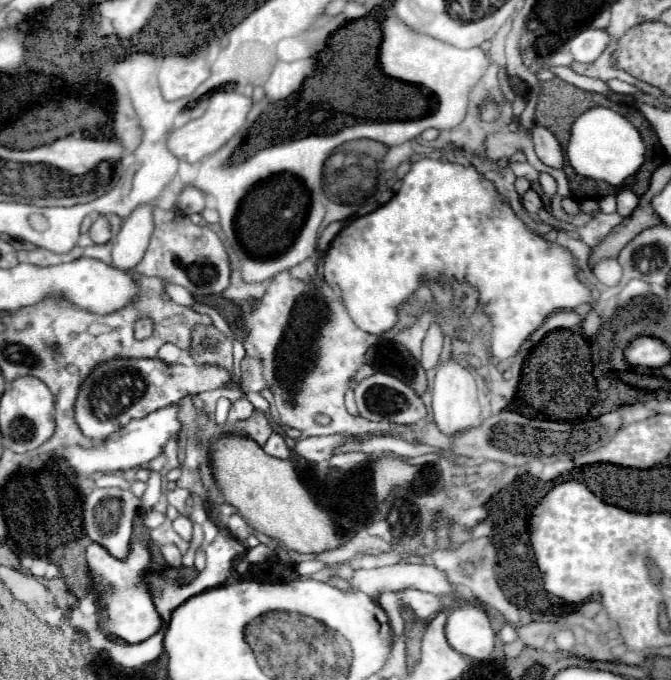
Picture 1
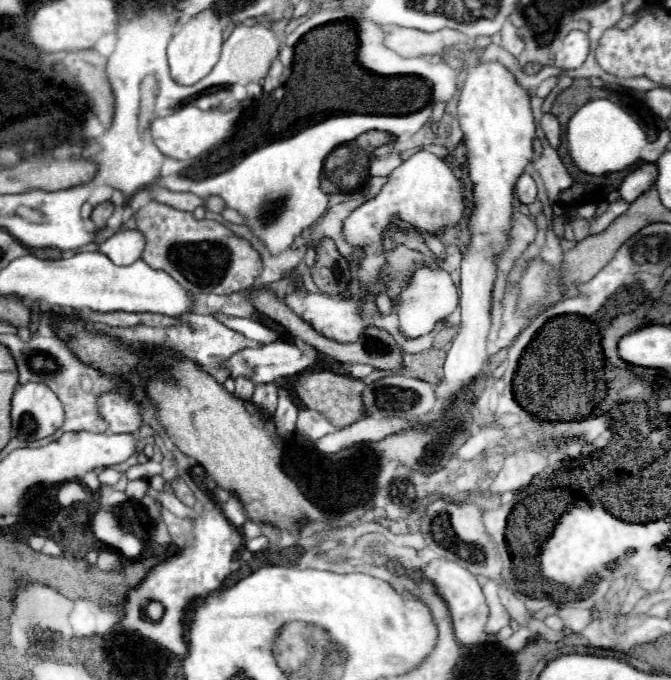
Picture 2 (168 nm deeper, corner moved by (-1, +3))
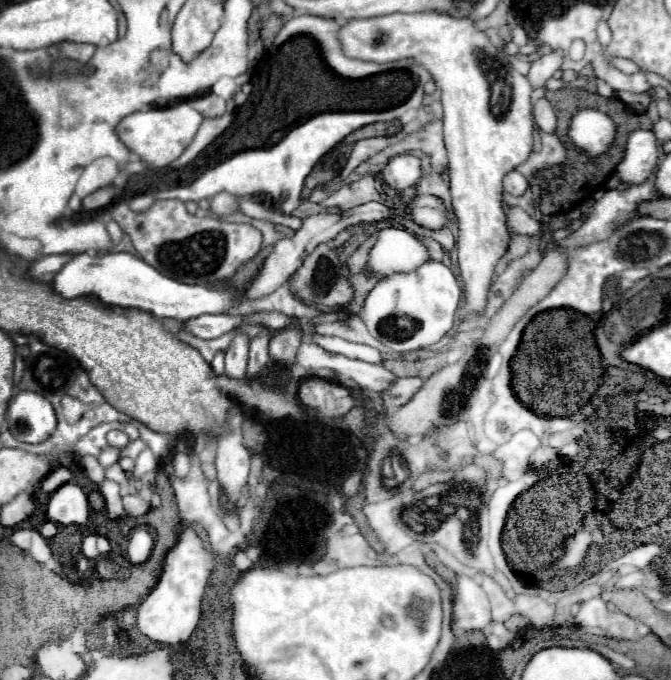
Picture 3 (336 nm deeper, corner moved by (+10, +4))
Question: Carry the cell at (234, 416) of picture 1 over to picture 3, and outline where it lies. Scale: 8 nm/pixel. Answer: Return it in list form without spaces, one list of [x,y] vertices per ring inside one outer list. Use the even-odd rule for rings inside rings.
[[[237,335],[227,353],[225,353],[225,375],[231,379],[245,379],[247,369],[247,351],[249,351],[249,339],[245,335]]]

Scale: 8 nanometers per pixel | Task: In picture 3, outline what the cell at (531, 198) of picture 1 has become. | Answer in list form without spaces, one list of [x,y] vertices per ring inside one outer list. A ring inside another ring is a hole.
[[[509,171],[505,175],[505,179],[503,179],[503,187],[511,195],[523,195],[527,191],[529,183],[527,183],[527,179],[519,171]]]

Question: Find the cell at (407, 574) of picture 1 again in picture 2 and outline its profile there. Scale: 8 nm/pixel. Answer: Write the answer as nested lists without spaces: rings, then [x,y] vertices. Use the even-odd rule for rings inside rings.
[[[434,560],[430,562],[426,568],[422,568],[422,574],[438,588],[438,594],[446,600],[452,620],[454,620],[454,630],[456,630],[456,638],[462,644],[476,644],[484,638],[484,626],[488,620],[488,604],[484,600],[484,592],[482,586],[478,584],[476,576],[470,574],[468,570],[464,570],[460,564],[456,562],[446,562],[446,560]]]

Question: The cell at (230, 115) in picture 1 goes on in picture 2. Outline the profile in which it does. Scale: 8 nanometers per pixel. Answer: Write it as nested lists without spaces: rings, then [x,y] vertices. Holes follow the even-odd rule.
[[[228,96],[214,110],[200,110],[200,108],[196,108],[192,104],[184,104],[184,106],[176,108],[170,116],[156,118],[152,122],[152,126],[150,126],[152,140],[154,140],[154,144],[158,146],[158,150],[164,156],[170,156],[174,160],[196,158],[196,156],[210,150],[214,144],[220,144],[222,140],[226,140],[232,134],[234,124],[240,118],[240,110],[242,110],[242,104],[232,96]]]

